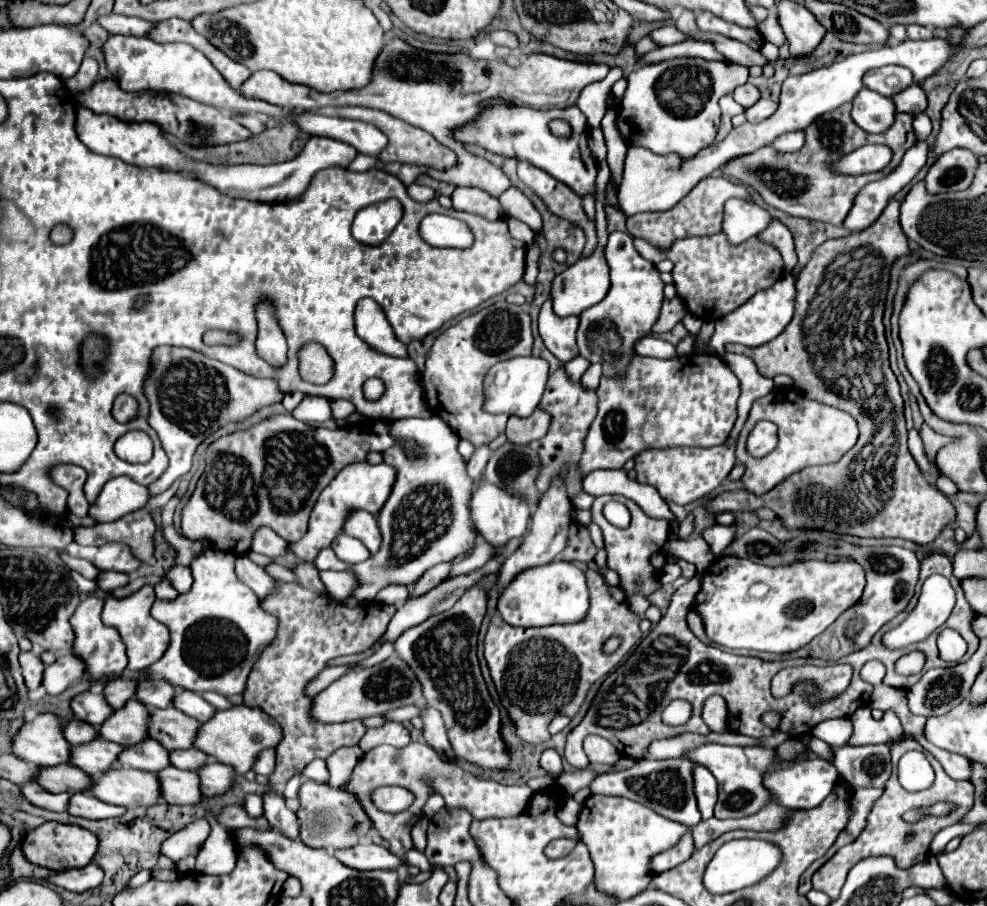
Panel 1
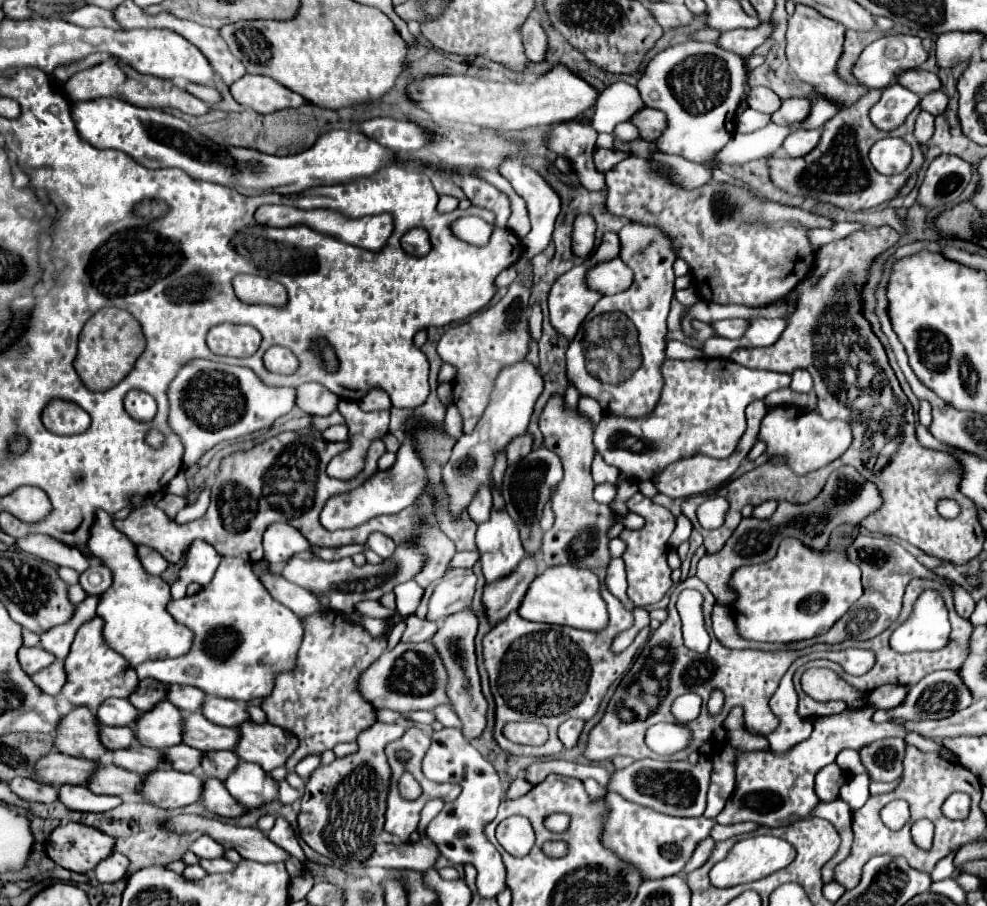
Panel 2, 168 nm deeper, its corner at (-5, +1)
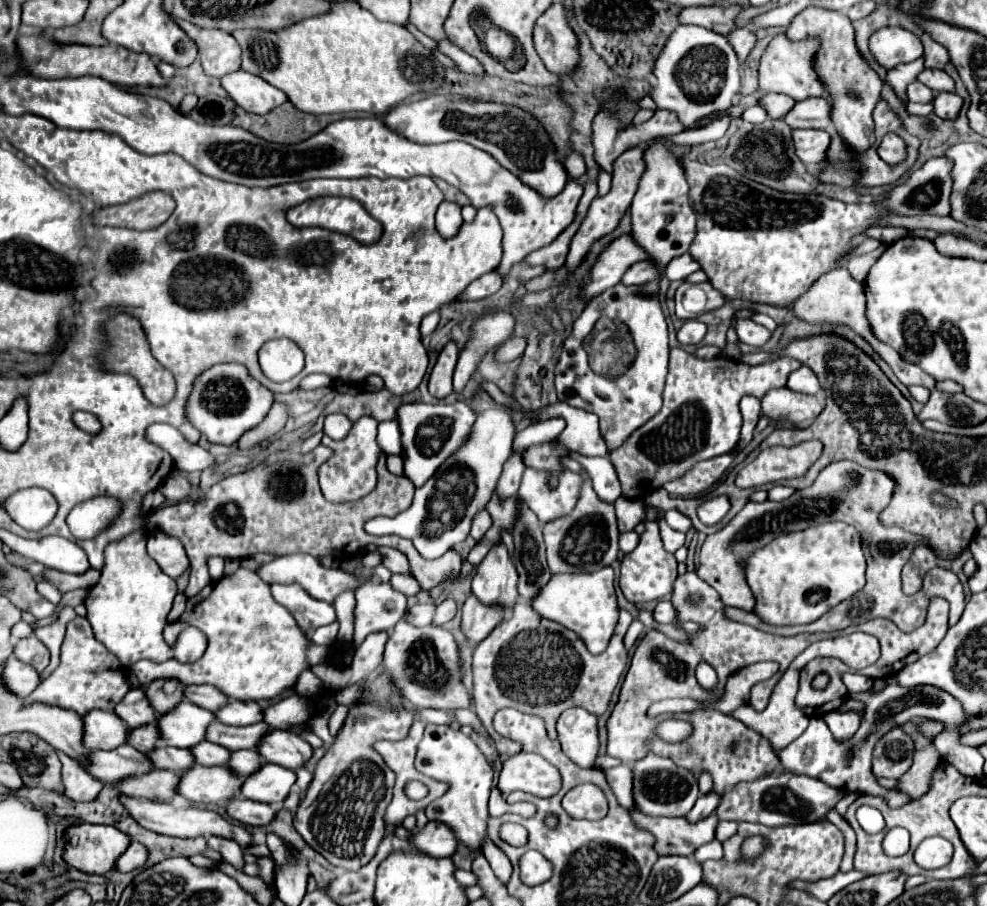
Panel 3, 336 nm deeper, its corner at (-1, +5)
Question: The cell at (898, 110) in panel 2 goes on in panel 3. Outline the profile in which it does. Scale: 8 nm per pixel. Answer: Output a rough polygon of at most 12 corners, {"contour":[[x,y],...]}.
{"contour":[[919,81],[907,87],[909,103],[931,103],[935,93]]}

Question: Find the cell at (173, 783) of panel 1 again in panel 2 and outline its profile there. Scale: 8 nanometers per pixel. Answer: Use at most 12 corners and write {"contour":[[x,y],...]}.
{"contour":[[205,779],[205,807],[221,817],[241,817],[241,807],[217,779]]}

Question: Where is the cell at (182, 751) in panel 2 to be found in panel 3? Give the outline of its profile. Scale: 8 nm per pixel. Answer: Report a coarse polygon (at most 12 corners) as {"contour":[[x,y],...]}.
{"contour":[[201,741],[189,751],[197,765],[225,765],[229,749]]}

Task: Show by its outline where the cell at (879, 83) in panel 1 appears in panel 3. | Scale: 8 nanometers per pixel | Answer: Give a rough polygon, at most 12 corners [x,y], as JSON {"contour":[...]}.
{"contour":[[923,69],[917,81],[935,93],[953,91],[953,79],[941,69]]}

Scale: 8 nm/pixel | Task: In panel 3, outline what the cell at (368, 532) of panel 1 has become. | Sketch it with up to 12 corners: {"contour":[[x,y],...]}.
{"contour":[[377,547],[391,573],[409,573],[407,557],[393,547]]}

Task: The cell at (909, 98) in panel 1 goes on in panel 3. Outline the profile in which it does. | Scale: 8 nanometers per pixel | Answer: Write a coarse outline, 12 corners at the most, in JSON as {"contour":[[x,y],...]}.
{"contour":[[939,93],[933,113],[941,119],[957,117],[963,99],[957,93]]}

